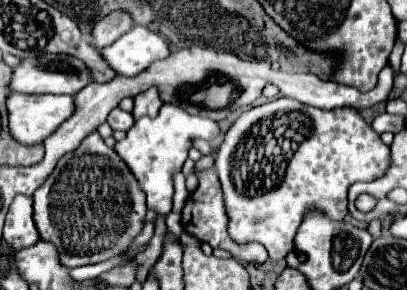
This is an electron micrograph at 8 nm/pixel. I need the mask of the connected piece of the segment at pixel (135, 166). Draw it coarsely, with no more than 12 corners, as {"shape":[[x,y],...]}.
{"shape":[[165,103],[141,117],[115,151],[147,193],[149,209],[169,213],[173,175],[193,139],[221,127]]}

